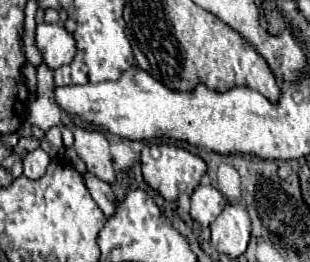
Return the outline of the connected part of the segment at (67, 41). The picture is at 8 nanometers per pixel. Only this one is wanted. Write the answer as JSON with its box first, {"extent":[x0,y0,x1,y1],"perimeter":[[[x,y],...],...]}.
{"extent":[35,24,77,70],"perimeter":[[[37,24],[35,44],[43,56],[43,62],[55,70],[59,66],[71,64],[77,48],[73,36],[59,24]]]}

